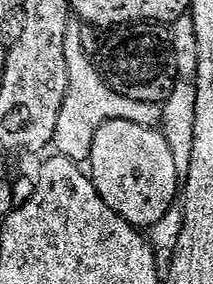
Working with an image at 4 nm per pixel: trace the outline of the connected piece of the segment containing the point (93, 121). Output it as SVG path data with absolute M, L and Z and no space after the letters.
M71 24L65 36L65 64L69 84L65 92L65 104L61 104L61 116L57 116L57 132L53 150L60 158L68 158L83 164L91 157L93 136L101 129L101 124L113 120L129 120L133 124L158 127L163 121L163 107L158 102L142 102L121 96L103 78L98 65L87 55L87 42L82 38L84 27Z

